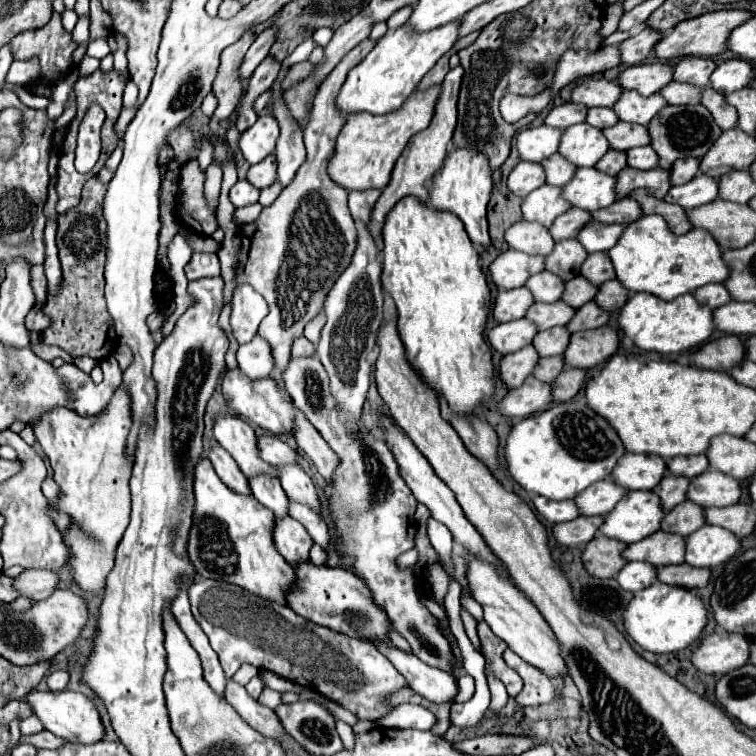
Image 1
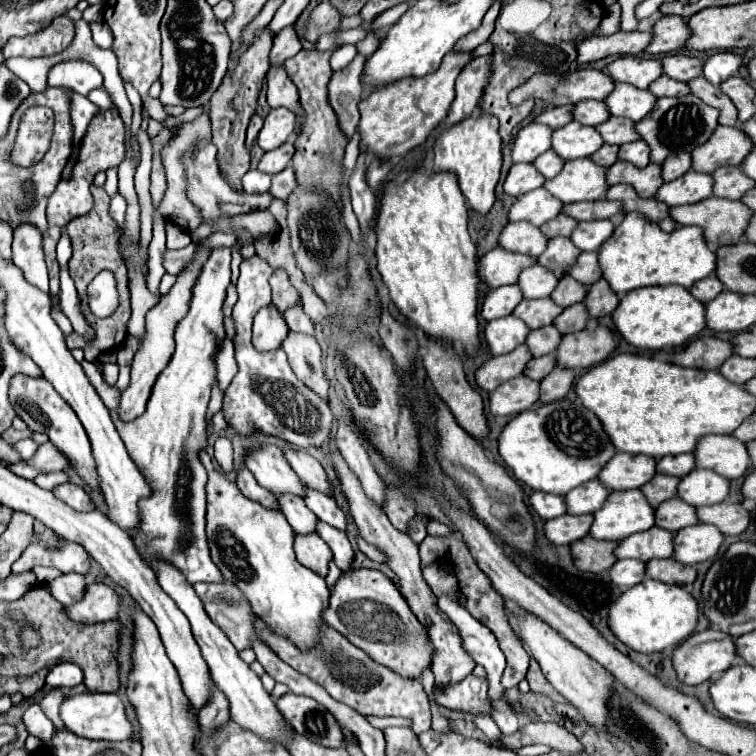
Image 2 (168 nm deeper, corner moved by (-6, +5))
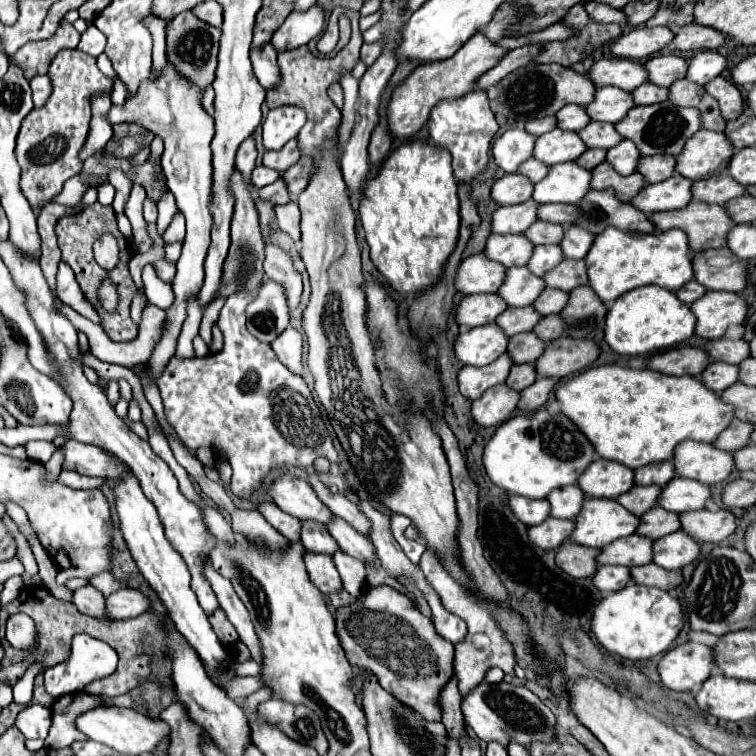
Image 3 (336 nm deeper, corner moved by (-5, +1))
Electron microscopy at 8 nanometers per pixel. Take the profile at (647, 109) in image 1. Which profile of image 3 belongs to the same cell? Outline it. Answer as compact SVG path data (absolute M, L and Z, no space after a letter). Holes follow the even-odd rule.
M599 87L595 91L595 99L585 105L585 111L591 121L617 123L627 115L631 107L635 107L631 93L619 91L619 87Z

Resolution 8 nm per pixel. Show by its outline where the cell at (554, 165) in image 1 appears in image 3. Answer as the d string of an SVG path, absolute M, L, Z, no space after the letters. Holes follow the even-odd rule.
M531 157L531 159L527 159L525 163L521 163L517 171L519 171L521 175L525 175L527 179L531 179L531 183L537 183L539 179L543 179L543 177L547 175L549 169L547 169L543 163L539 163L537 159Z

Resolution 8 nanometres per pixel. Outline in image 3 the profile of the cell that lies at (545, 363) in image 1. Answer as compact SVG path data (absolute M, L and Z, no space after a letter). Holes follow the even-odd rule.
M513 365L505 383L515 391L523 391L531 383L535 383L535 379L537 379L537 373L533 365Z

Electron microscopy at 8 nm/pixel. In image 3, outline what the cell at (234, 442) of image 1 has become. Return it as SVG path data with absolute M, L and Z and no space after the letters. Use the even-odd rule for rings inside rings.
M285 473L279 481L275 481L269 495L277 503L277 507L301 521L317 521L321 525L327 525L333 519L333 513L315 495L313 487L307 481L297 479L293 473Z

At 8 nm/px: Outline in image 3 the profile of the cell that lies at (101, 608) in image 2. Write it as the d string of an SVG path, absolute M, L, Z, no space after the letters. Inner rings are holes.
M137 589L115 591L113 595L107 597L107 611L115 621L139 617L147 609L149 609L149 599Z

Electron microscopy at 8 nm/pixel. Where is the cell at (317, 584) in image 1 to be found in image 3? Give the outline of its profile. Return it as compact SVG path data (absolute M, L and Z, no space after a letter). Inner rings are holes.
M369 587L365 595L351 607L341 607L335 613L337 637L345 649L347 661L353 667L363 667L377 675L383 689L393 693L403 705L411 707L423 721L439 721L439 687L453 675L453 643L447 643L413 601L387 587Z

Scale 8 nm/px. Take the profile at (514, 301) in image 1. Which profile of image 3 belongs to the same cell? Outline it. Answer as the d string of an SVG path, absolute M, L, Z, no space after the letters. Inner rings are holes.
M497 293L487 295L471 295L463 297L455 309L455 321L459 327L479 327L493 323L497 315L507 309L507 303L499 299Z

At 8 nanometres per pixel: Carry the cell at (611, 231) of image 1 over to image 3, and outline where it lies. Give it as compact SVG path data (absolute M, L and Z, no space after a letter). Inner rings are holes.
M567 229L563 241L559 243L565 259L583 259L591 249L593 235L585 229Z

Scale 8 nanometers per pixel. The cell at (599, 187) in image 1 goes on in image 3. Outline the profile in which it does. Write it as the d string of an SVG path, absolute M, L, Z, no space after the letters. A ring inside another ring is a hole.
M559 163L549 167L545 179L535 183L533 199L537 203L579 203L589 187L591 173L579 165Z

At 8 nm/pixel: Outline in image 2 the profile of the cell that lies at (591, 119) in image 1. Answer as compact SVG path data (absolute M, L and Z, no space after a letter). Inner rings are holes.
M580 101L574 111L572 111L574 119L580 121L582 125L600 125L606 119L610 119L608 115L608 107L604 107L604 101Z

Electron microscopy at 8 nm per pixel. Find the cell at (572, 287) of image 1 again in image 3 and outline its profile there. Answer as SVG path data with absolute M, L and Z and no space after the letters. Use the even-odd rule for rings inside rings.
M545 289L533 303L535 311L539 315L551 315L551 313L559 313L565 305L567 305L567 299L569 299L569 293L563 293L559 289Z

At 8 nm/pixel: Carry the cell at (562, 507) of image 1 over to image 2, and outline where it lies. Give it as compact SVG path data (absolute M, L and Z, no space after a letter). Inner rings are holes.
M532 493L530 497L530 505L534 507L534 511L542 517L542 519L554 519L554 517L560 517L568 511L566 503L564 503L564 497L560 495L548 495L548 493Z

